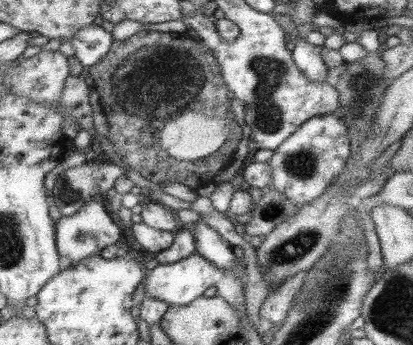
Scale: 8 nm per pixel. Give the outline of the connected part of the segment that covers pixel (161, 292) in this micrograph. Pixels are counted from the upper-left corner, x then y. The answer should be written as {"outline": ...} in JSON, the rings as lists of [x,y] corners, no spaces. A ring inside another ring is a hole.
{"outline":[[[193,252],[191,256],[183,258],[177,262],[168,265],[156,265],[148,271],[147,277],[143,280],[143,296],[149,298],[157,298],[161,302],[167,302],[171,306],[185,306],[189,302],[195,300],[198,296],[202,296],[203,292],[214,286],[219,278],[219,270],[217,266],[213,266],[209,260],[205,260],[203,256],[199,256]]]}

